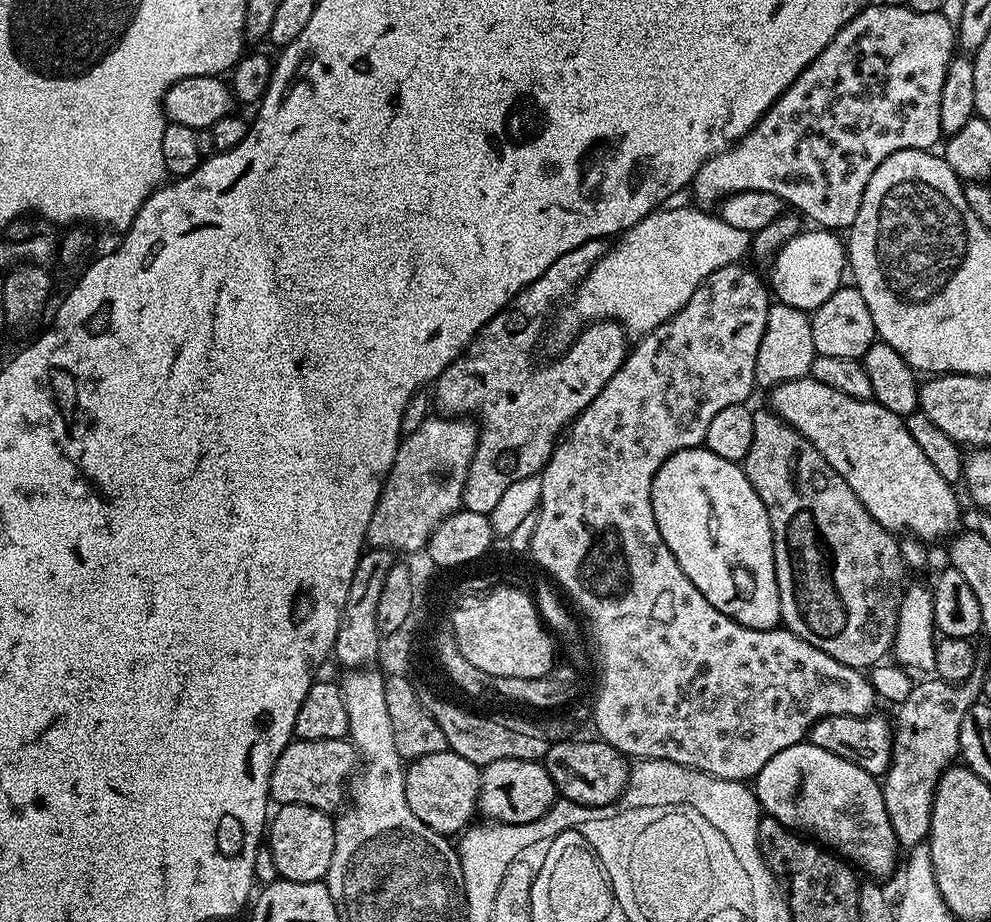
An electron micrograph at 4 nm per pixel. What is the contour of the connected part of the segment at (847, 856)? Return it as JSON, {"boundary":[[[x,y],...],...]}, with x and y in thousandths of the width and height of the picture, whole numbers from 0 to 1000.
{"boundary":[[[808,805],[786,815],[769,831],[769,835],[761,843],[763,867],[774,884],[789,892],[804,905],[810,905],[830,919],[841,923],[853,934],[859,935],[865,943],[873,941],[877,951],[892,952],[900,945],[905,945],[904,924],[906,916],[902,896],[898,896],[898,887],[894,883],[894,870],[889,847],[883,842],[874,839],[862,826],[854,826],[838,813],[825,813],[825,809]]]}

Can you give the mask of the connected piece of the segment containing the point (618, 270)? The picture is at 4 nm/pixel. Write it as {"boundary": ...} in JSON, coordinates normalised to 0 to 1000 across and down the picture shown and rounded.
{"boundary":[[[670,223],[657,230],[655,234],[650,234],[648,241],[644,241],[639,247],[633,247],[619,264],[623,265],[619,269],[617,266],[610,272],[609,279],[593,294],[588,306],[576,318],[577,330],[570,329],[564,335],[565,344],[562,345],[561,352],[559,347],[555,356],[555,364],[557,360],[559,372],[565,373],[564,375],[576,373],[590,354],[602,347],[621,347],[639,366],[651,364],[653,360],[658,360],[676,345],[680,345],[680,341],[684,341],[684,336],[688,336],[688,332],[696,328],[700,315],[704,315],[704,310],[708,310],[708,306],[716,302],[720,293],[729,293],[729,289],[750,283],[750,278],[756,277],[760,253],[745,249],[742,245],[737,245],[737,241],[733,241],[726,232],[718,231],[717,234],[714,231],[717,229],[707,228],[702,223],[678,225]]]}

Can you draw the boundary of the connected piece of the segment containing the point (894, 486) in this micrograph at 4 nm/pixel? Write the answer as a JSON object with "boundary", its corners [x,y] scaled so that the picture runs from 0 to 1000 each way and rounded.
{"boundary":[[[818,407],[784,416],[778,422],[777,430],[778,446],[788,451],[798,464],[805,466],[822,484],[825,492],[829,492],[829,497],[838,501],[838,505],[854,523],[854,527],[858,527],[858,531],[866,536],[870,549],[878,553],[878,557],[894,576],[901,579],[912,578],[923,581],[925,586],[941,588],[940,586],[949,586],[952,581],[960,582],[970,572],[966,530],[957,525],[955,518],[947,514],[947,510],[942,510],[942,504],[935,499],[934,492],[930,492],[926,479],[918,475],[913,452],[894,445],[894,440],[881,433],[858,432],[858,427],[850,427],[850,423],[842,423],[842,419],[834,419],[820,412]]]}

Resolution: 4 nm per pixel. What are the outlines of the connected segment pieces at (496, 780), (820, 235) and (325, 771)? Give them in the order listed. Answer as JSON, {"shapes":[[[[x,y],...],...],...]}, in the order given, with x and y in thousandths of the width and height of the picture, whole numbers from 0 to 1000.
{"shapes":[[[[504,824],[487,830],[482,881],[493,890],[502,894],[539,892],[551,884],[562,867],[561,854],[548,828],[540,824]]],[[[808,249],[797,262],[793,262],[778,283],[779,304],[777,317],[786,329],[801,332],[813,339],[820,339],[838,319],[842,319],[849,310],[848,304],[854,299],[854,265],[848,260],[843,251]]],[[[296,802],[295,806],[285,813],[281,826],[276,826],[270,861],[280,873],[304,872],[335,883],[348,871],[349,856],[360,833],[361,817],[354,802]]]]}

